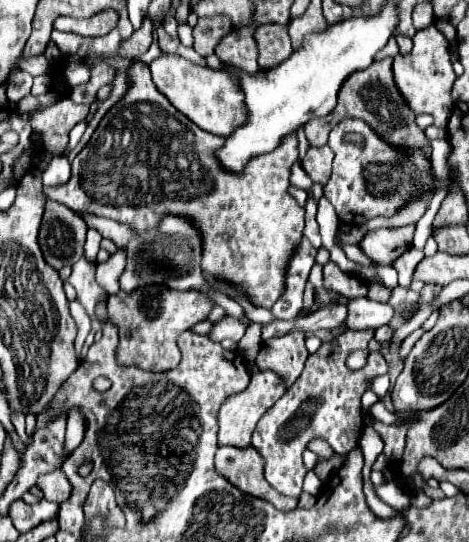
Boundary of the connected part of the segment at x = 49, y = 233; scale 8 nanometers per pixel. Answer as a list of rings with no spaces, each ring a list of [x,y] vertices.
[[[49,201],[39,231],[45,261],[55,269],[77,263],[83,257],[85,233],[87,225],[83,225],[83,219],[75,211]]]

